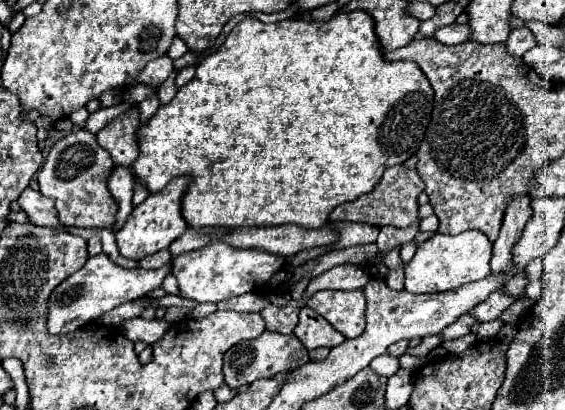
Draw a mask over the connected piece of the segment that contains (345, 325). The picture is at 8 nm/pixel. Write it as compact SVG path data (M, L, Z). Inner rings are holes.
M319 290L315 294L315 302L309 302L319 316L323 316L337 332L345 338L359 338L365 330L365 294L361 290Z

